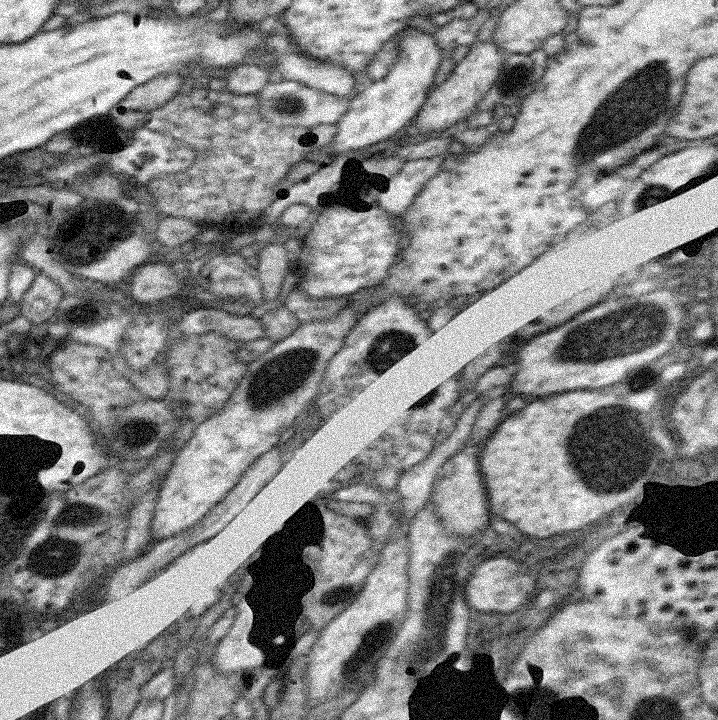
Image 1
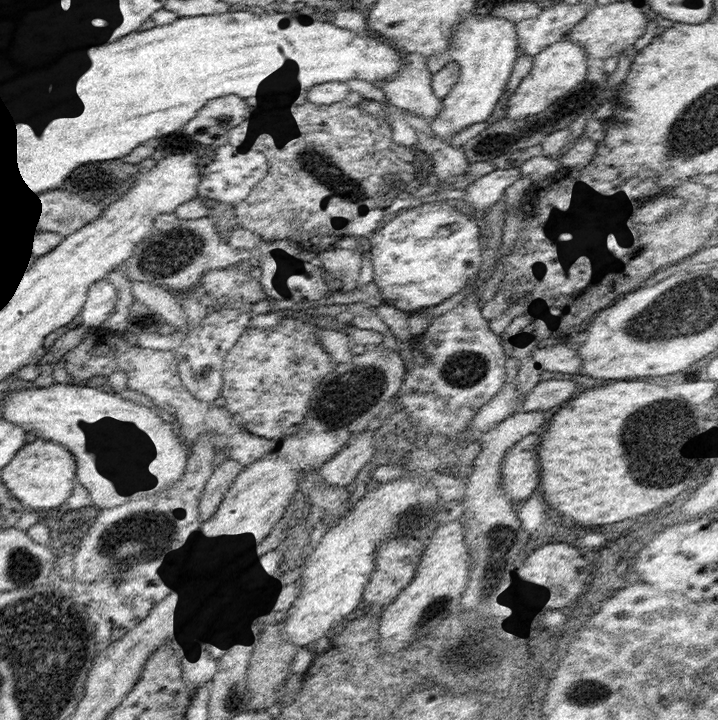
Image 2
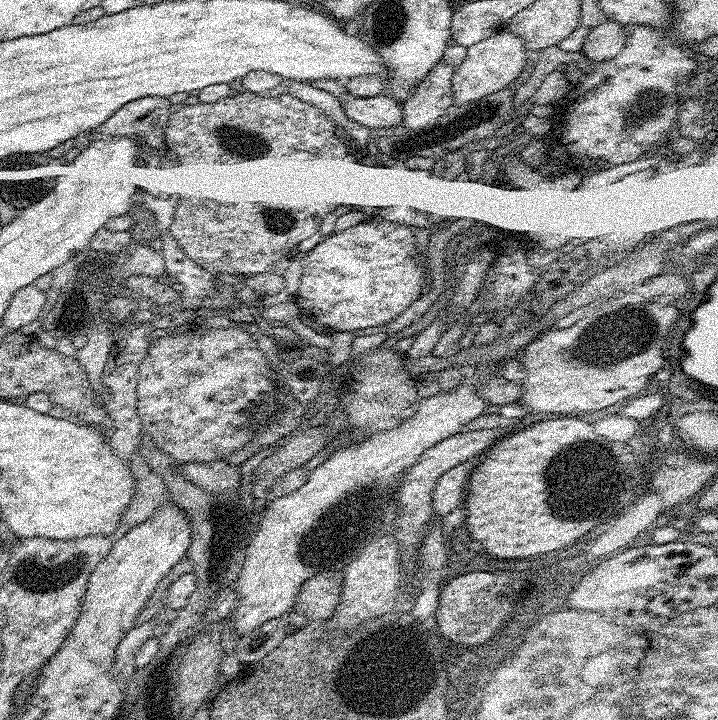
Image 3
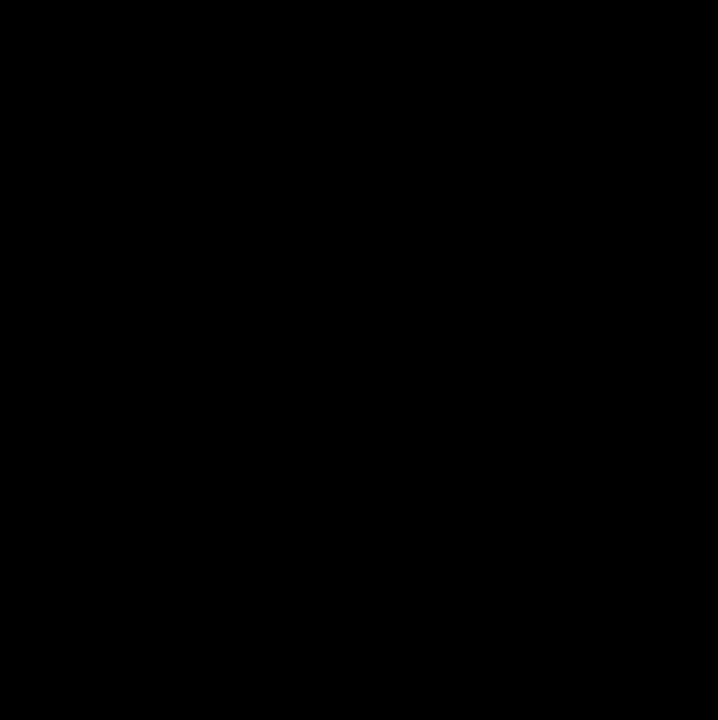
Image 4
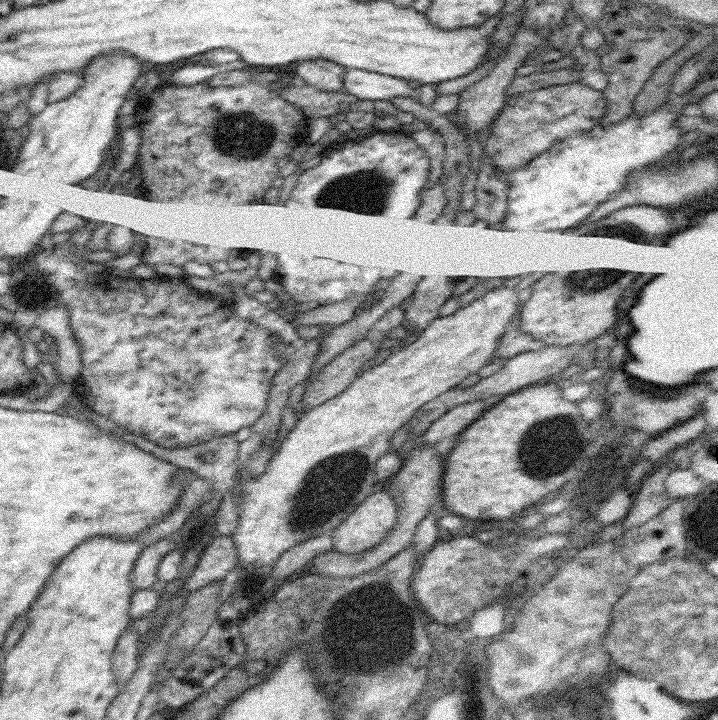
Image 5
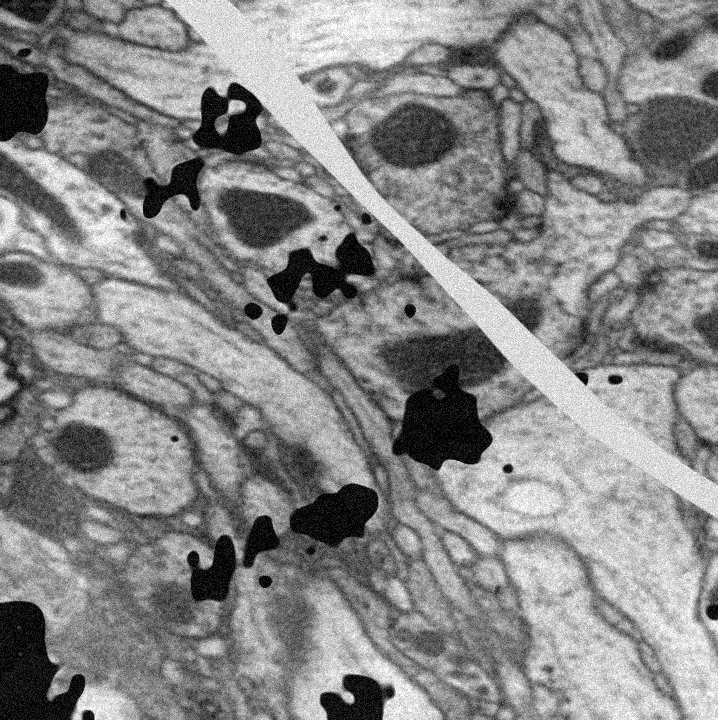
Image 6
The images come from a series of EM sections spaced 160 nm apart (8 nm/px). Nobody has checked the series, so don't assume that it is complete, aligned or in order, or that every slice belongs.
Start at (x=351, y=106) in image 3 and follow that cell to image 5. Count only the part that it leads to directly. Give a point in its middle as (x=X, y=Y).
(x=367, y=86)

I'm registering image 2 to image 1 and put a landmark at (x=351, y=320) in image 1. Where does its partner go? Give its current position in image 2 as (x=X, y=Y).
(x=420, y=334)

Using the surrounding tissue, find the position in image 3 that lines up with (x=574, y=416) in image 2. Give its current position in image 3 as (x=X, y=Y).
(x=492, y=454)

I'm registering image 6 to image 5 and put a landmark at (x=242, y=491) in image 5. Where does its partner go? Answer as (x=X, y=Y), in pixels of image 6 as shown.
(x=396, y=482)

